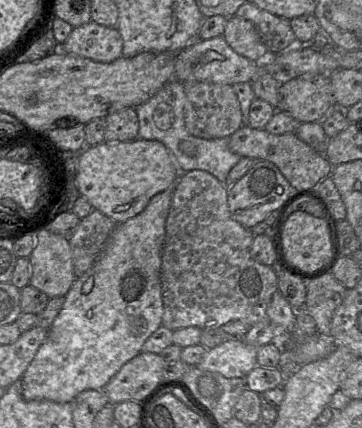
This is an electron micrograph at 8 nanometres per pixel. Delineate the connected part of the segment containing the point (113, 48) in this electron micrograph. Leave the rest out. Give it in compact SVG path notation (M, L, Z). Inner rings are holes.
M90 21L74 27L60 50L94 61L110 63L122 56L123 39L115 27Z

